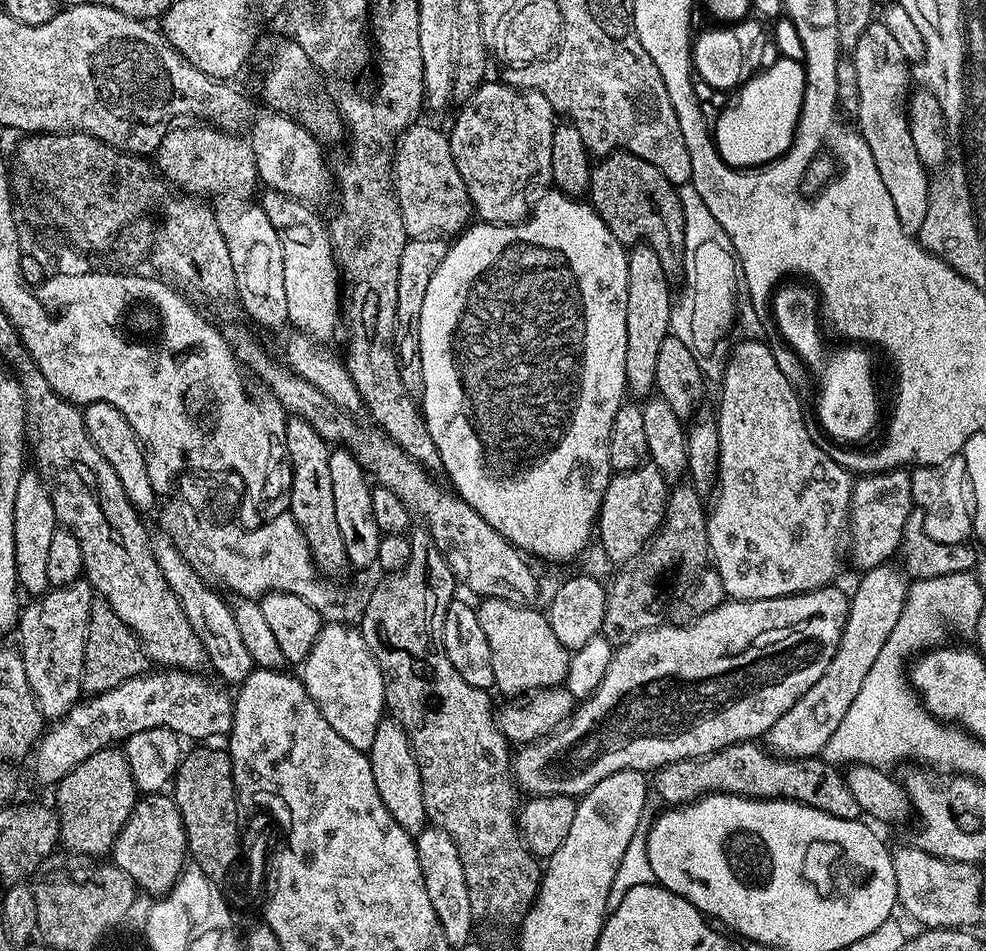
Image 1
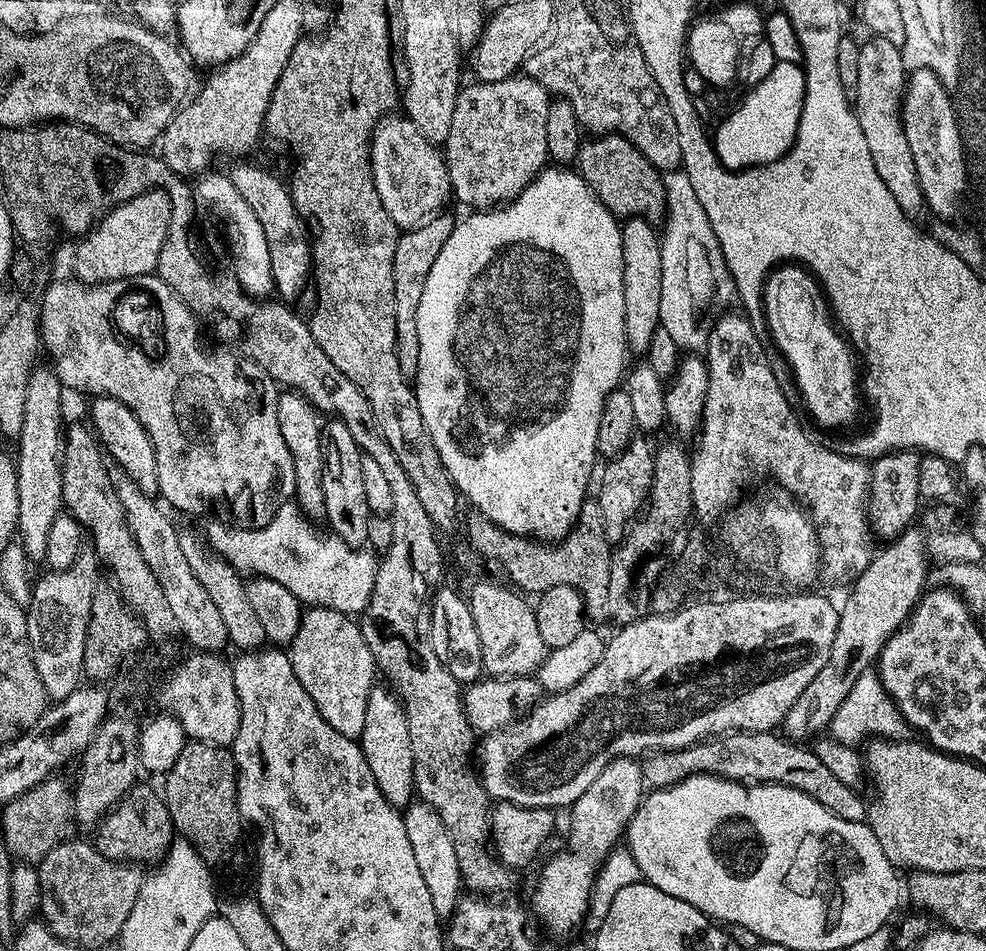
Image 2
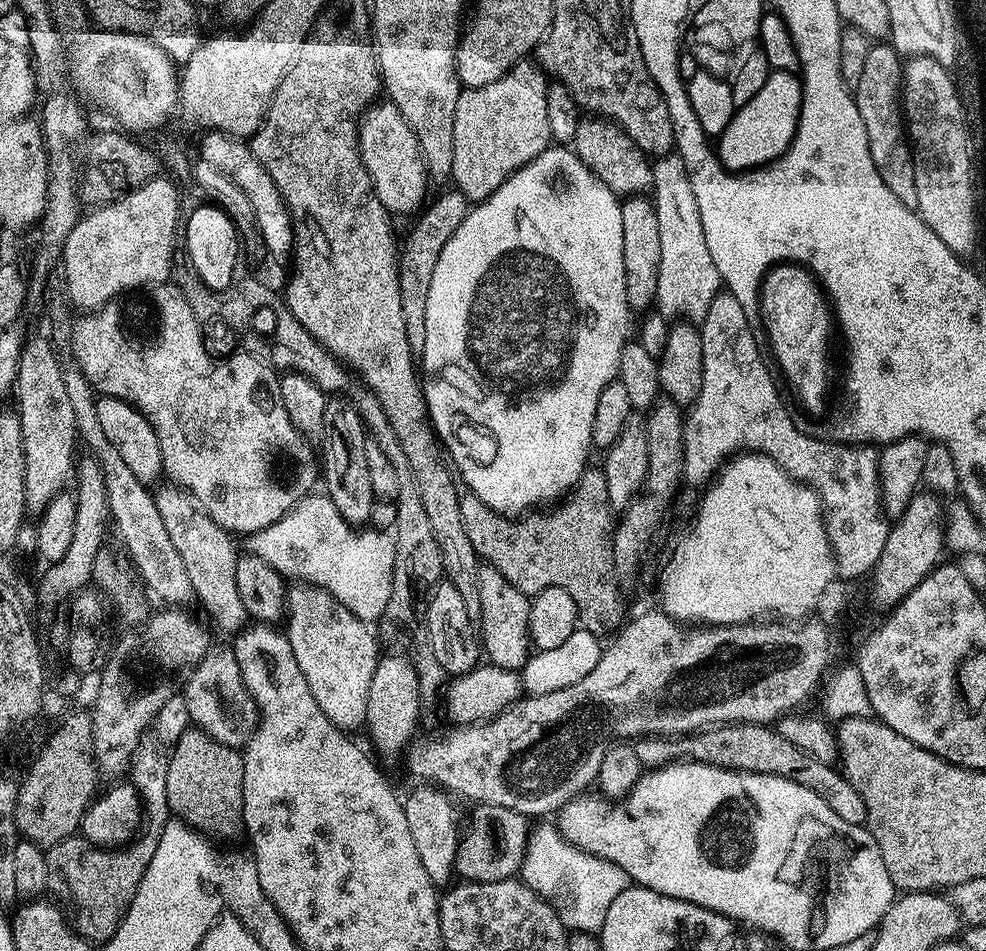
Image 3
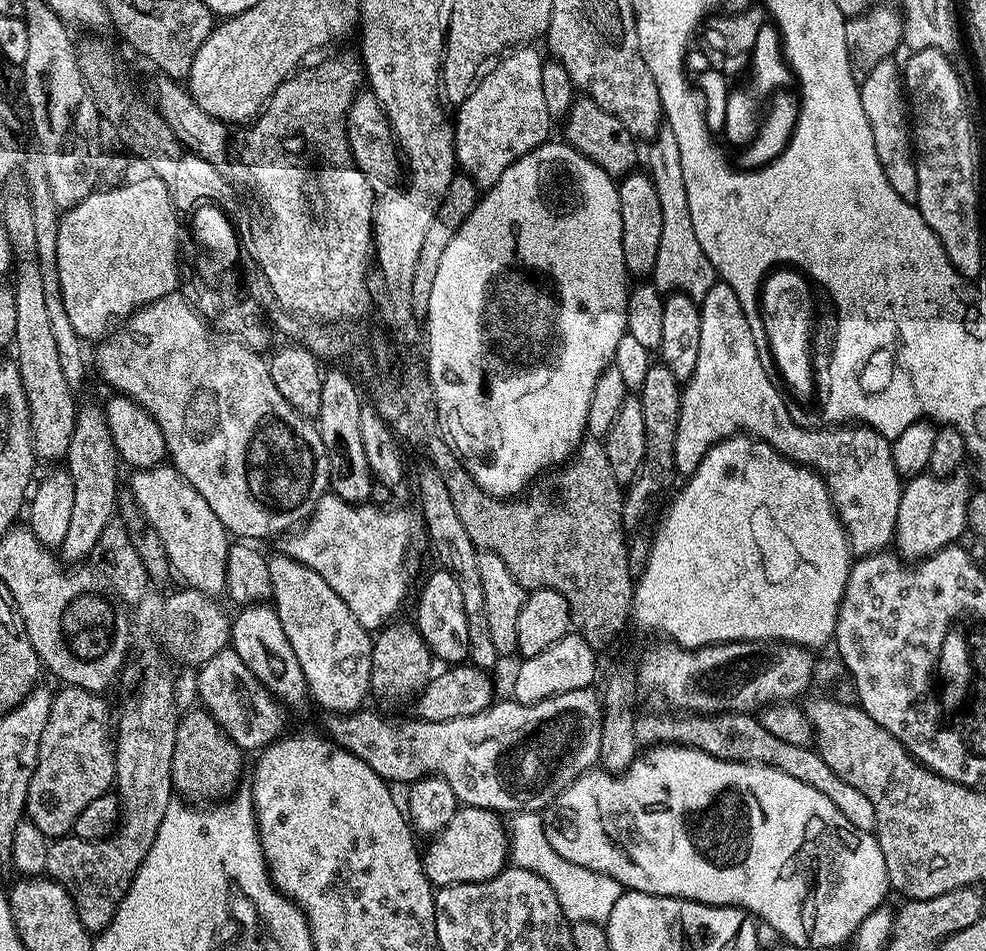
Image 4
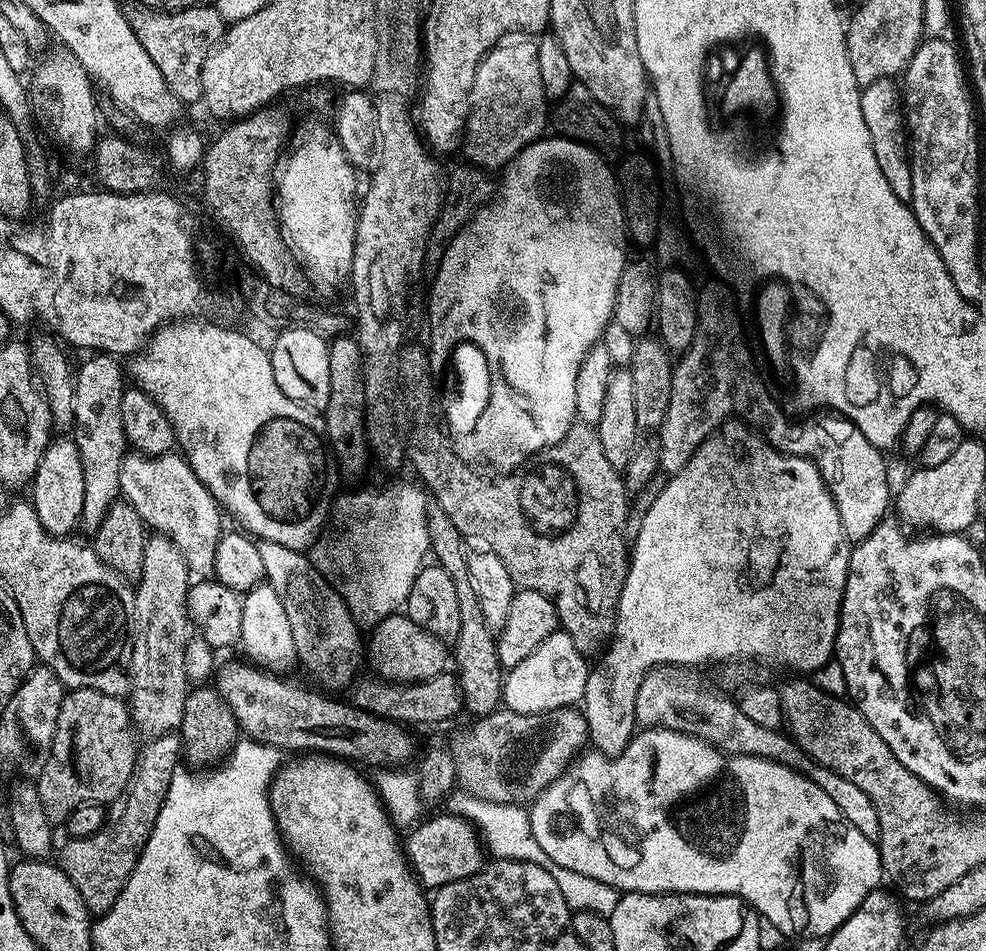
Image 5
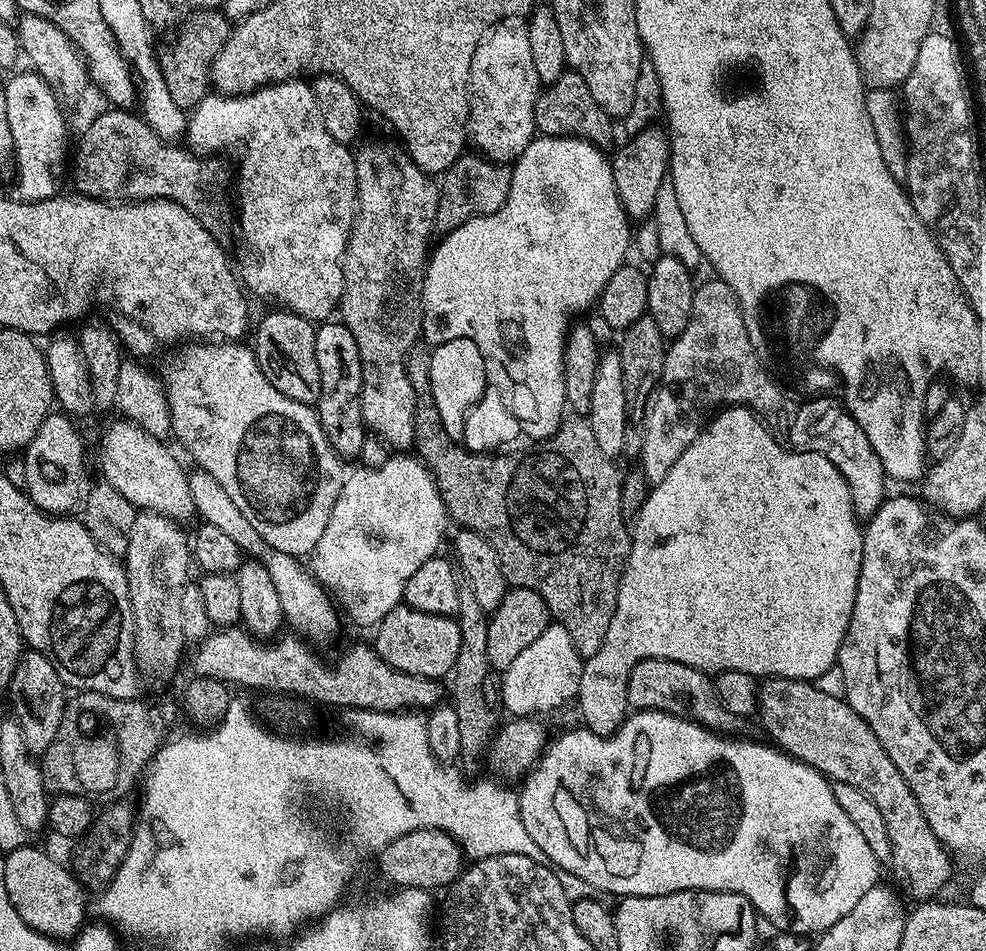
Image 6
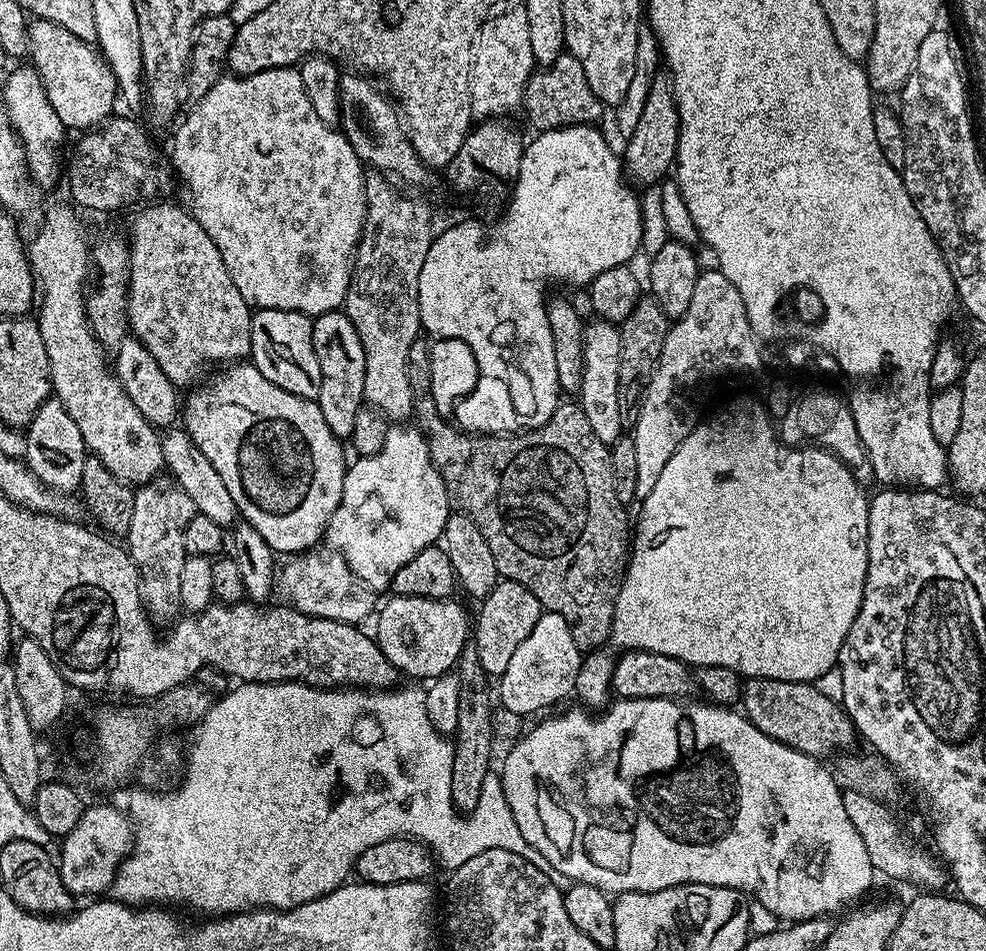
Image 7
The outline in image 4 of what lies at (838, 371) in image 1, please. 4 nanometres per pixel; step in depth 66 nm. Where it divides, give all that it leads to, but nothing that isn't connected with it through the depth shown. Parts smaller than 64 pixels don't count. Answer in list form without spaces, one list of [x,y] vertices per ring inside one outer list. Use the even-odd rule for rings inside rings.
[[[778,268],[761,281],[760,320],[774,358],[793,396],[804,402],[815,395],[815,380],[812,372],[811,337],[814,310],[807,298],[808,281],[803,273],[794,268]]]

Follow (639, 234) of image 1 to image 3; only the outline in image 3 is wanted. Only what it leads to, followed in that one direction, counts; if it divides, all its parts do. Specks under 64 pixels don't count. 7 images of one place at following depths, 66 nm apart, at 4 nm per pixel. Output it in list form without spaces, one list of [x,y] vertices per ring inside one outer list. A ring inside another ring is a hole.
[[[595,114],[581,119],[577,133],[571,142],[574,154],[593,174],[617,197],[627,198],[647,193],[652,187],[652,166],[647,152],[640,149],[622,130],[619,124],[603,119]]]

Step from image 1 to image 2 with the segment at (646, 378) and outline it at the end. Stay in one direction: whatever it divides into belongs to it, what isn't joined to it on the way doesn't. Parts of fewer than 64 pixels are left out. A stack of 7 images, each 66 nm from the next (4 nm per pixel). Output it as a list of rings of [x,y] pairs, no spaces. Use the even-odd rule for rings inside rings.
[[[625,219],[622,238],[622,298],[626,298],[626,338],[629,353],[647,353],[650,338],[662,327],[662,250],[661,233],[650,220]]]

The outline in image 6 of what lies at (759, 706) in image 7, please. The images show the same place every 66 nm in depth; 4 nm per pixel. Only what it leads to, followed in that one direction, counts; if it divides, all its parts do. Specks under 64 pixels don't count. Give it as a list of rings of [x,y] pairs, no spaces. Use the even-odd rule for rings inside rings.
[[[781,676],[765,679],[759,685],[758,721],[768,731],[767,739],[781,752],[787,752],[795,760],[818,770],[829,781],[858,786],[858,790],[878,806],[886,822],[892,851],[892,876],[904,887],[903,895],[913,896],[916,902],[933,899],[952,876],[953,857],[938,842],[934,830],[930,830],[922,806],[918,806],[918,798],[914,798],[898,766],[890,762],[890,754],[886,754],[874,730],[866,726],[847,700],[837,693],[836,697],[834,693],[816,687],[820,686],[807,680],[787,680]]]

